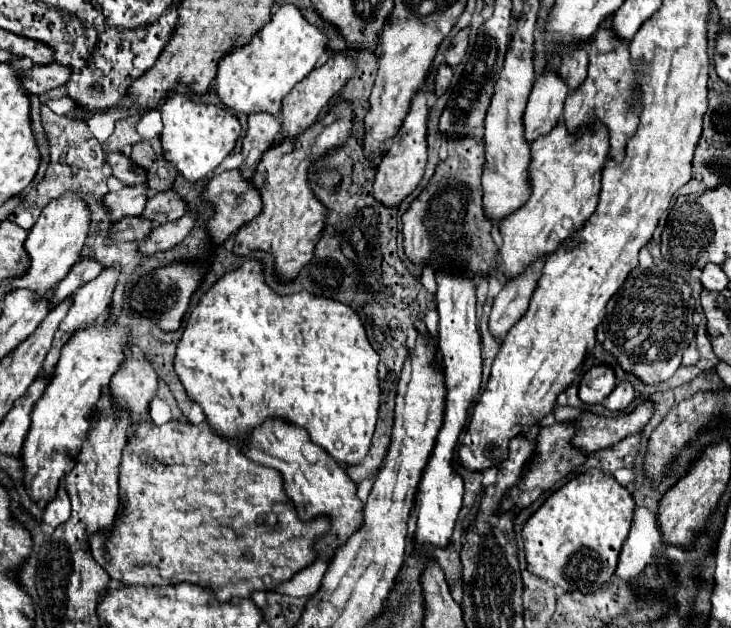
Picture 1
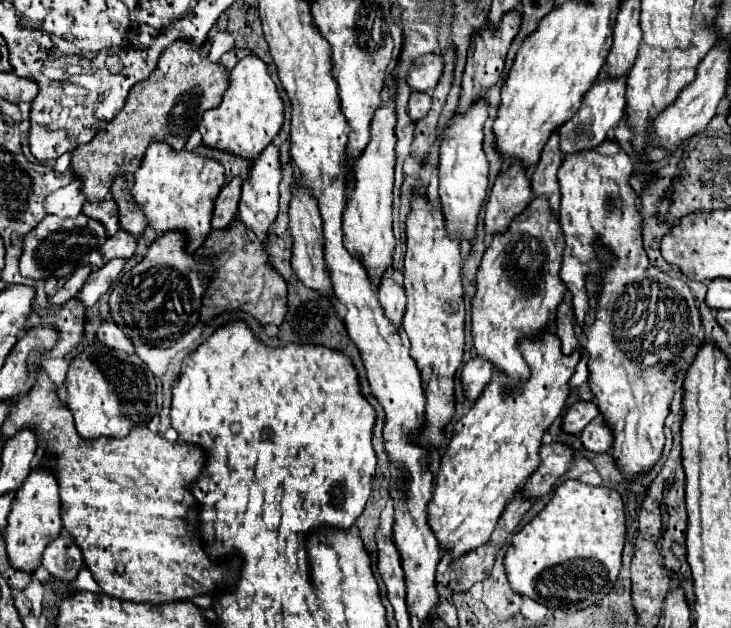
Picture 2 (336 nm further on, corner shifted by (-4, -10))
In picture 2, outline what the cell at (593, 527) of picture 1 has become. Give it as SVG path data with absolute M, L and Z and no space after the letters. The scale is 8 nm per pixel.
M563 481L557 485L551 501L543 507L543 511L539 511L519 533L513 535L511 539L511 547L505 553L505 573L507 579L511 583L511 589L519 595L525 595L537 603L543 603L549 609L563 609L563 611L579 611L583 607L591 607L595 605L599 599L603 599L607 595L607 591L613 589L613 583L619 575L621 569L621 551L623 551L623 543L625 543L625 511L623 511L623 499L615 489L609 487L593 487L593 485L585 485L581 481Z

